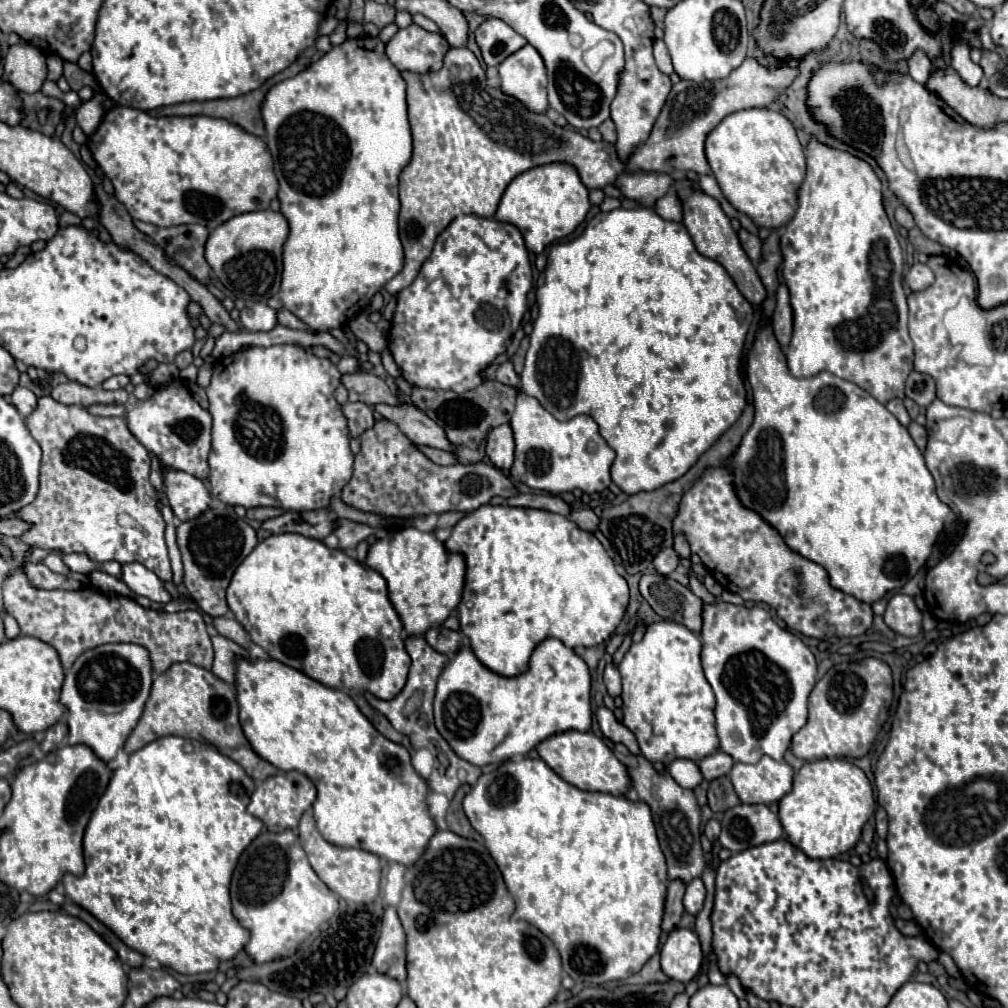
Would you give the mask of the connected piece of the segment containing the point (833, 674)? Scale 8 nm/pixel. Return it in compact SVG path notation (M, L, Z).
M874 657L834 665L810 693L808 723L792 737L790 751L804 761L824 757L864 757L888 717L892 701L890 667Z

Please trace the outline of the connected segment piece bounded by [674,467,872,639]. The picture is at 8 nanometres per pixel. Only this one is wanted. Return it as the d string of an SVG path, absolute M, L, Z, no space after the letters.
M726 467L706 469L704 475L684 493L678 515L674 519L674 533L678 531L686 535L692 551L702 559L706 569L726 591L738 593L744 601L764 603L786 623L790 631L796 631L806 637L818 637L818 639L834 637L834 635L854 637L866 633L868 627L872 625L872 609L868 603L858 601L852 595L834 589L828 581L828 573L824 567L790 551L776 529L772 529L754 511L748 511L740 505L732 487L732 475Z

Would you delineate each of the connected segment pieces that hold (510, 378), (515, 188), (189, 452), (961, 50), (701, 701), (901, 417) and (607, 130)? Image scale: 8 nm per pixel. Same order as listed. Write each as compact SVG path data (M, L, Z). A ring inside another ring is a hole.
M504 361L498 369L496 369L496 379L500 379L500 383L508 383L508 385L514 385L518 387L518 375L514 371L514 365L512 361Z
M550 163L532 167L514 177L502 195L494 219L518 227L526 241L526 249L540 255L552 241L570 235L582 223L588 209L588 189L582 185L576 169L566 163Z
M172 381L168 385L162 385L154 391L152 399L138 401L136 407L126 413L126 421L128 429L136 435L136 439L148 451L156 453L164 467L186 471L206 481L212 415L192 399L182 381Z
M960 39L952 49L952 69L970 87L980 85L980 81L984 77L982 67L970 59L970 47L968 47L966 39Z
M658 621L646 627L642 641L632 643L628 653L624 655L622 663L618 665L622 673L622 711L624 711L624 725L636 735L640 753L652 761L670 765L674 759L690 759L700 761L704 755L710 755L718 749L718 735L716 735L716 717L714 717L714 693L710 683L704 677L700 665L700 651L702 641L696 633L688 631L684 625L674 621Z
M892 399L892 401L888 401L886 407L888 407L888 411L890 411L902 425L908 425L908 423L910 423L910 417L908 417L908 411L906 411L902 399Z
M606 119L598 129L600 129L604 141L608 141L608 143L616 143L616 127L614 127L614 121L612 121L612 119Z

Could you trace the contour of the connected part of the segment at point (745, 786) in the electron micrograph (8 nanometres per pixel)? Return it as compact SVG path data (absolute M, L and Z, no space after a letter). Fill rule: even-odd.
M764 755L764 759L754 765L734 763L728 779L732 781L734 791L742 803L770 805L792 791L790 775L792 767L788 763L774 761Z

